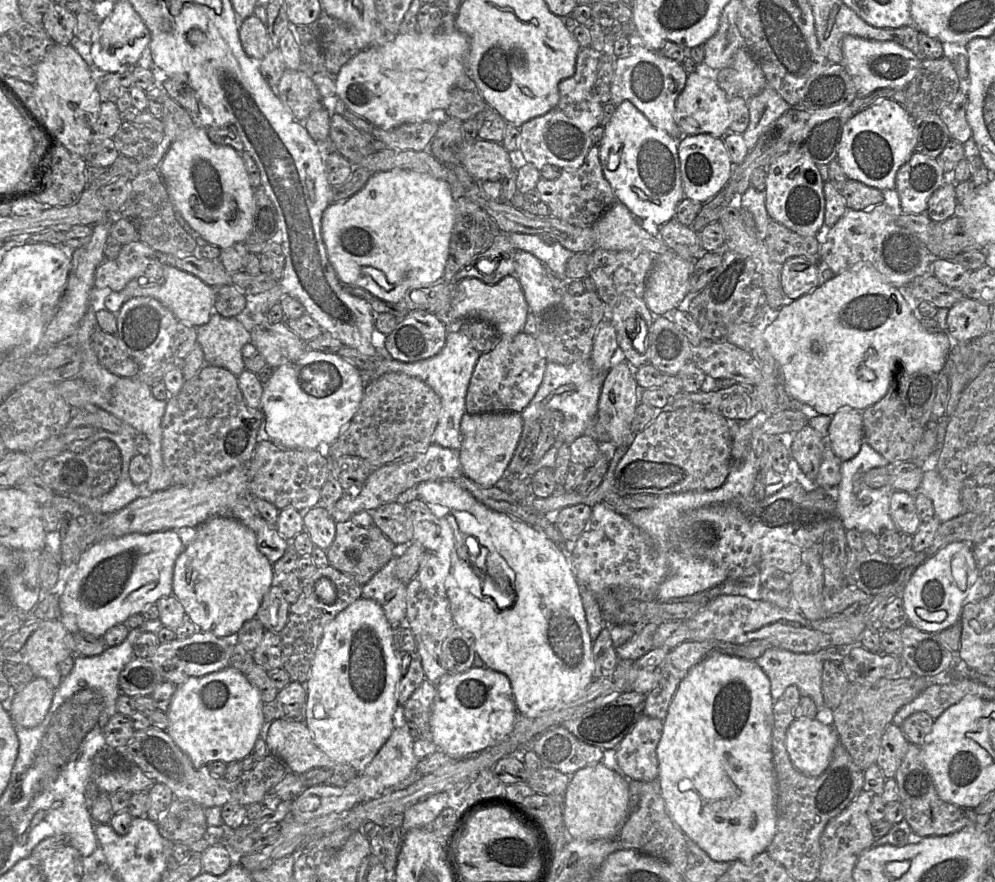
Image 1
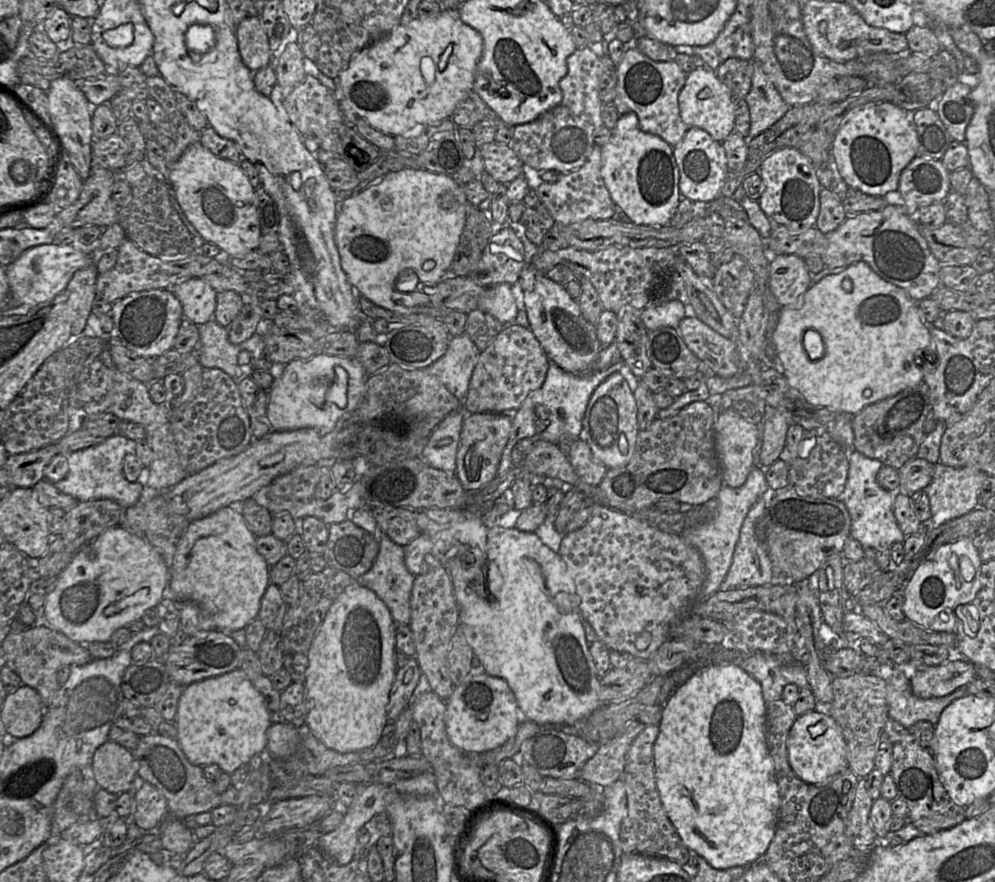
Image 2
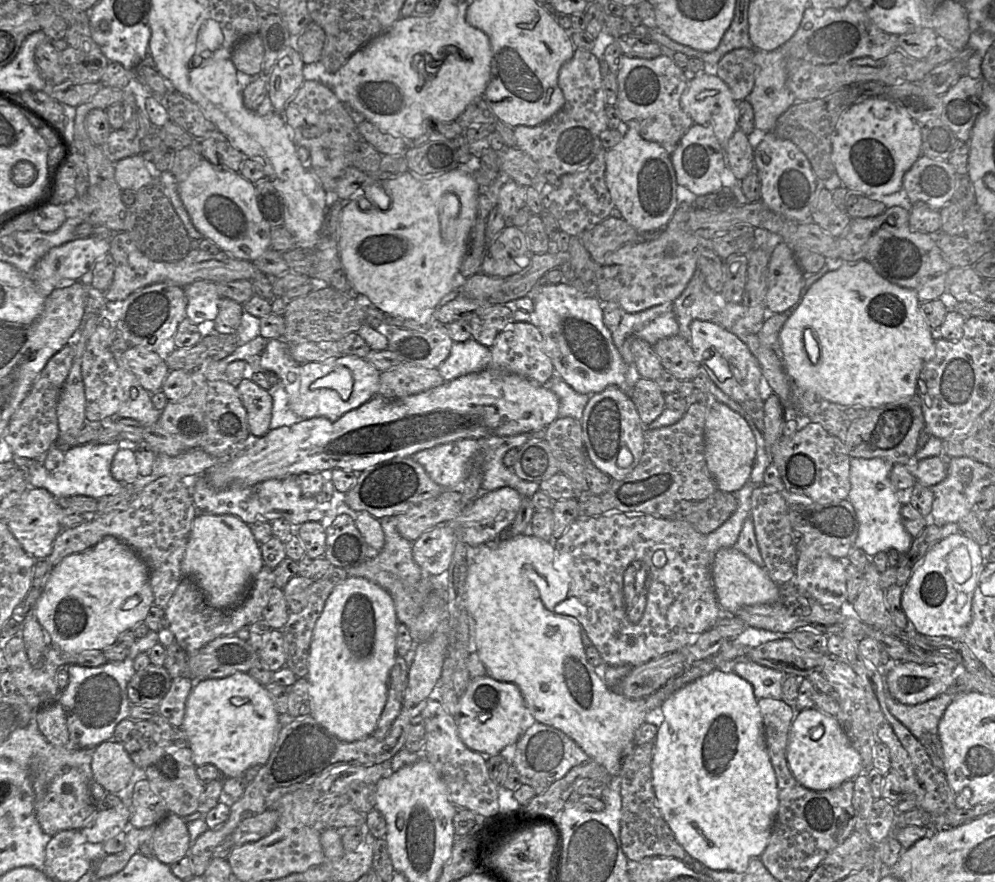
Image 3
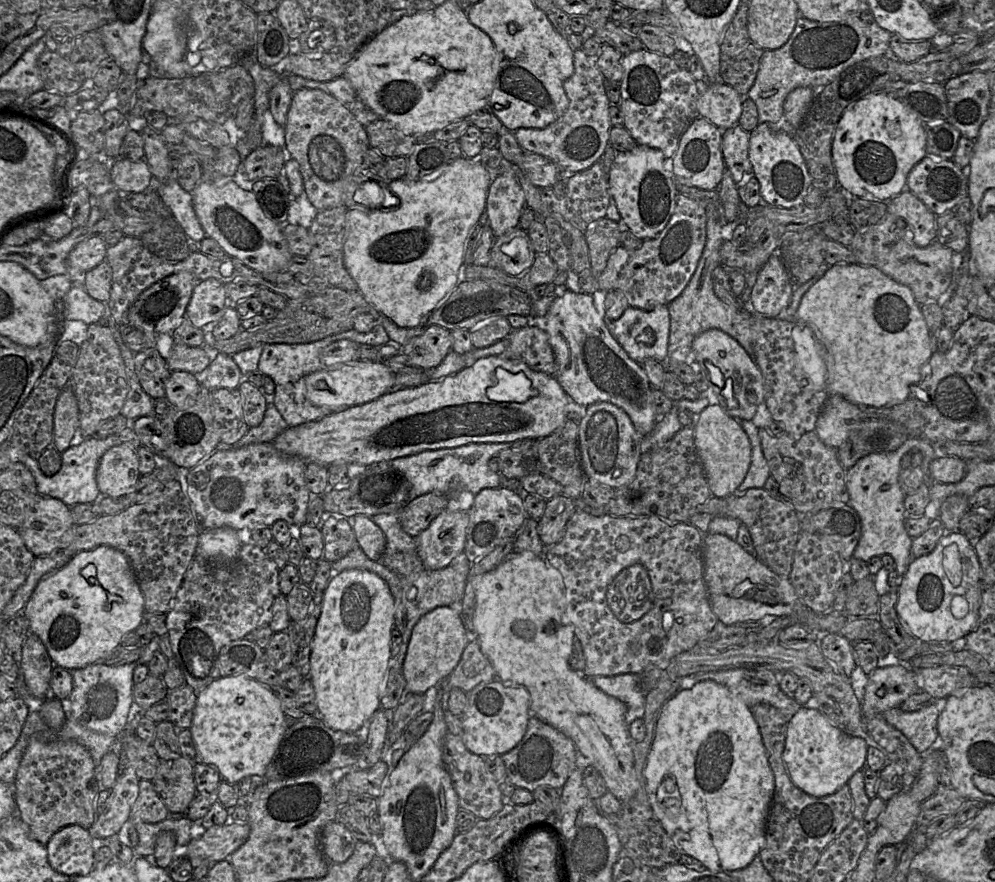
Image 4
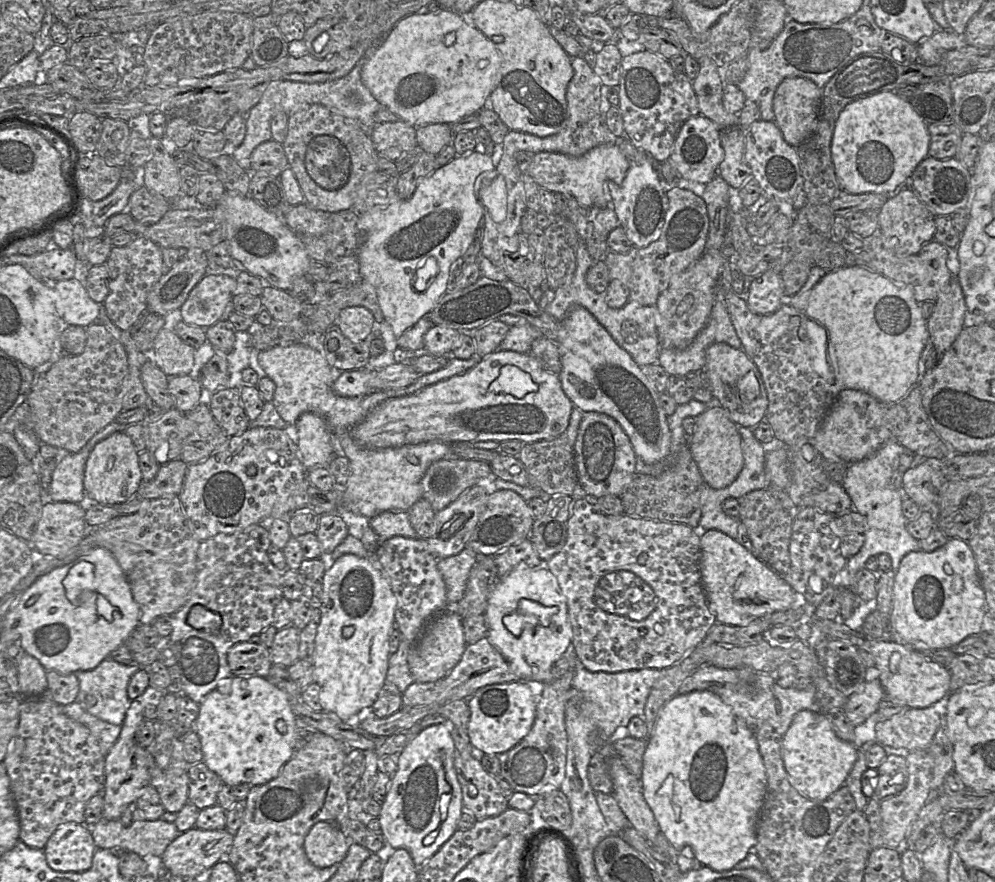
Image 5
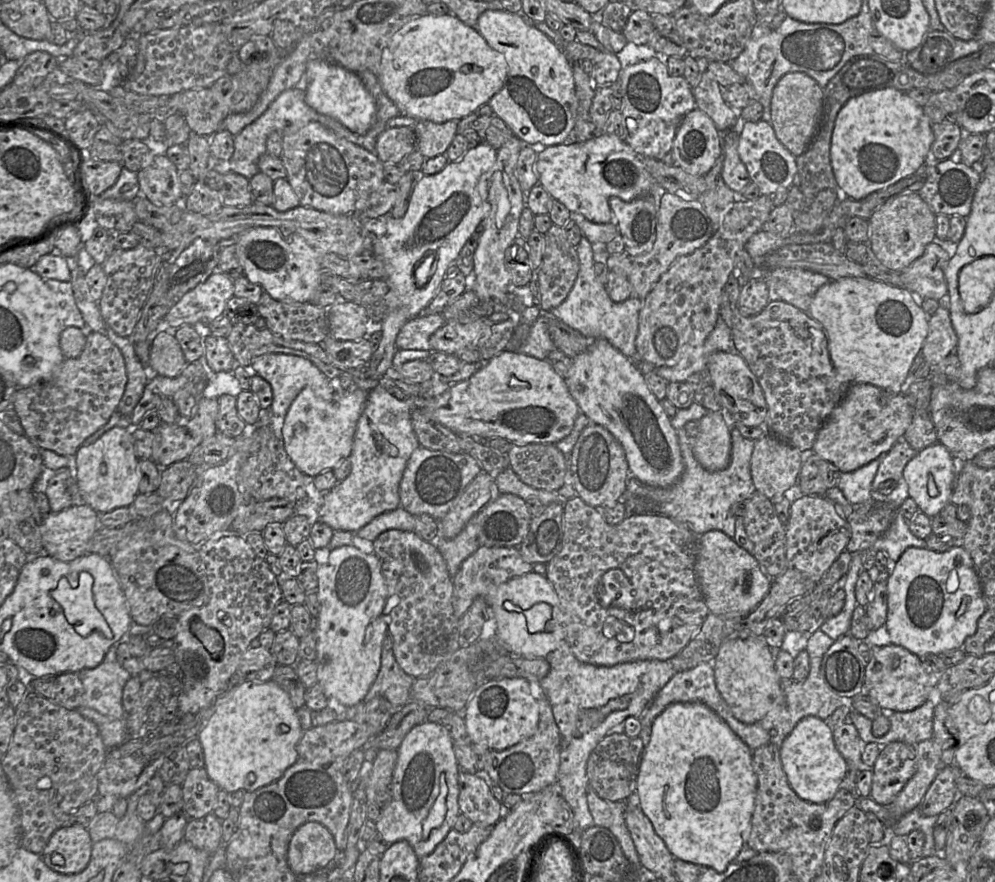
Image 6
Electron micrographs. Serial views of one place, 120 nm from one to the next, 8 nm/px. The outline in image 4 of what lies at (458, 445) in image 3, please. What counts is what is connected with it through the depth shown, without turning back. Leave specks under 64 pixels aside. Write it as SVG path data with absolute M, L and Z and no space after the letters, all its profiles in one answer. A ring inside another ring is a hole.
M472 443L454 448L426 450L410 456L387 461L403 473L411 483L410 500L423 494L438 493L449 499L446 509L469 511L473 497L483 489L498 488L504 484L501 474L489 468L489 461L500 451L511 448L511 443Z

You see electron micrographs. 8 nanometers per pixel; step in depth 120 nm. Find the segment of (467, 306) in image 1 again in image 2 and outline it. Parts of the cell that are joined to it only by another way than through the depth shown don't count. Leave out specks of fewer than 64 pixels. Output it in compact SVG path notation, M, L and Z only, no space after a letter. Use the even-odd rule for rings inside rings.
M501 283L487 287L478 300L478 309L491 314L504 326L515 323L519 309L512 285Z

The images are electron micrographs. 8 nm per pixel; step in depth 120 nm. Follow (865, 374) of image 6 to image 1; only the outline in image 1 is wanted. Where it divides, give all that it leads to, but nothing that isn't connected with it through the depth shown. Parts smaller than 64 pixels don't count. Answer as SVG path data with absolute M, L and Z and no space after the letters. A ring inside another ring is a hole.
M858 265L855 269L837 274L810 293L781 306L776 319L764 329L763 339L779 366L779 382L786 393L792 399L810 406L819 415L828 416L840 409L864 411L874 405L885 396L893 378L901 371L911 374L928 369L939 373L945 366L953 342L943 331L925 331L902 295L902 289L890 283L871 265ZM813 342L821 345L821 351L812 351ZM869 348L873 348L876 355L864 361ZM863 361L873 370L874 380L865 381L858 377L857 370Z

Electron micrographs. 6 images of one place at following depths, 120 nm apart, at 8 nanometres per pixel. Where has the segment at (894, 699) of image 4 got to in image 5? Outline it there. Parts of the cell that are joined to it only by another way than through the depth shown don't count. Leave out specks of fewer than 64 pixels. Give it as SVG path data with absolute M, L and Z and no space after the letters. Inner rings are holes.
M875 678L866 681L861 691L848 697L843 711L850 722L857 726L878 710L880 702L885 697L886 694L880 680Z

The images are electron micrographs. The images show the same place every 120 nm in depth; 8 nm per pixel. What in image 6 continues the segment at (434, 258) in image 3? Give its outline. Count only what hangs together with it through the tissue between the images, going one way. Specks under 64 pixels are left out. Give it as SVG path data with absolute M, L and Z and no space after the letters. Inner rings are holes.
M486 141L471 145L460 159L448 162L441 171L420 175L403 217L385 215L385 232L375 236L375 254L385 264L385 280L396 293L397 305L382 321L382 339L367 364L371 377L379 380L392 368L398 350L396 338L401 328L425 311L445 279L450 263L457 259L467 240L488 216L488 201L484 201L479 193L479 181L495 165L496 158L497 150ZM429 253L436 256L436 269L425 285L418 286L415 267Z

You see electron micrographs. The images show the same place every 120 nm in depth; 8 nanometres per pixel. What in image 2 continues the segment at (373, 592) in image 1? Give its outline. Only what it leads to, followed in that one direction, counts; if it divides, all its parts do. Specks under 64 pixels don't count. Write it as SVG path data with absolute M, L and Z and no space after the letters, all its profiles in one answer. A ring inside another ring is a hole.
M380 533L379 553L371 569L356 580L377 594L389 608L396 623L409 625L411 619L410 599L415 576L405 565L404 549L405 546L397 544L386 534Z

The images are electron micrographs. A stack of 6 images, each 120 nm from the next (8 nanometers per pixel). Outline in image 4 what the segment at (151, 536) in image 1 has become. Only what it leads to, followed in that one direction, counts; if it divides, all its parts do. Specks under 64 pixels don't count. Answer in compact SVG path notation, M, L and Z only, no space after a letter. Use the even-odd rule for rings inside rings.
M101 545L76 553L65 566L42 578L22 613L29 620L29 630L40 638L54 665L75 670L99 662L118 649L123 637L135 631L145 620L144 603L143 593L127 556L114 547Z

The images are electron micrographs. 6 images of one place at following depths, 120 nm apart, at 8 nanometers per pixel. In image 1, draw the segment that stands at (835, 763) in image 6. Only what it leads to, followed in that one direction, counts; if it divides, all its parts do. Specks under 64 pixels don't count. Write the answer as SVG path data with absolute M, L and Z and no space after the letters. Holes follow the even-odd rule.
M823 718L795 719L786 733L786 750L793 766L807 776L819 776L828 767L833 750L839 743L832 724Z

